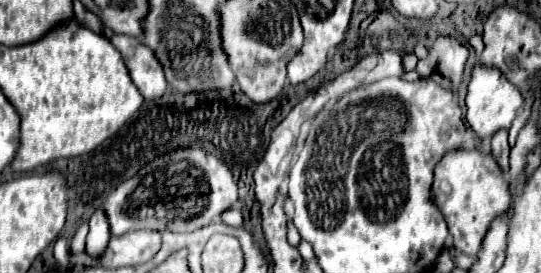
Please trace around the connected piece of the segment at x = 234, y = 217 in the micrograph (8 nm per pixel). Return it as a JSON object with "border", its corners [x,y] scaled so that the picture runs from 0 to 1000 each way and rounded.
{"border":[[[433,751],[425,766],[418,766],[418,780],[410,780],[407,795],[418,824],[429,824],[429,832],[444,832],[447,824],[447,780],[444,780],[444,758]]]}

